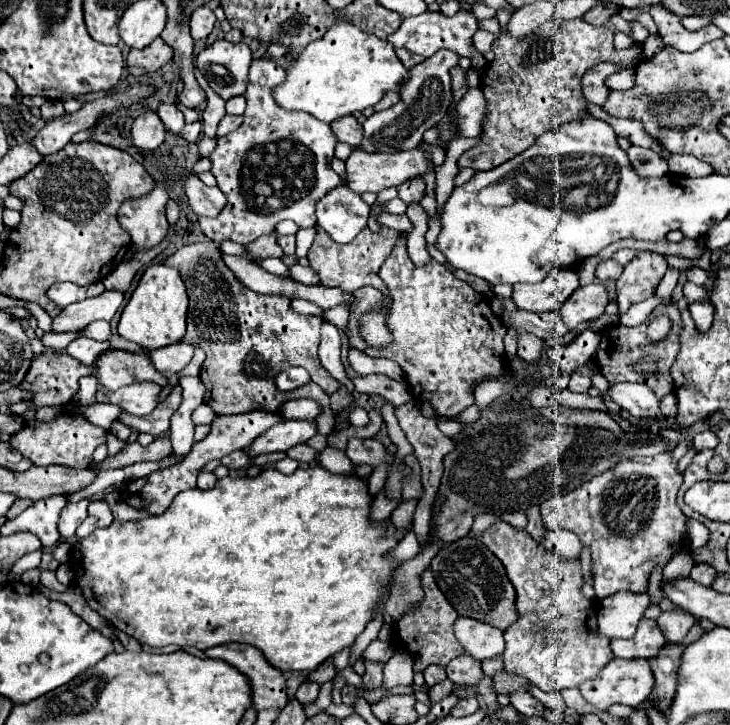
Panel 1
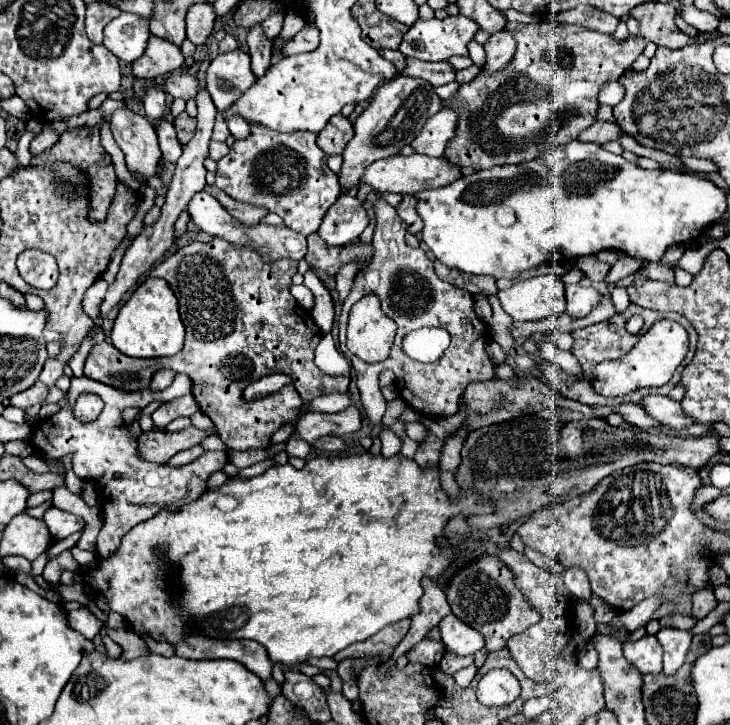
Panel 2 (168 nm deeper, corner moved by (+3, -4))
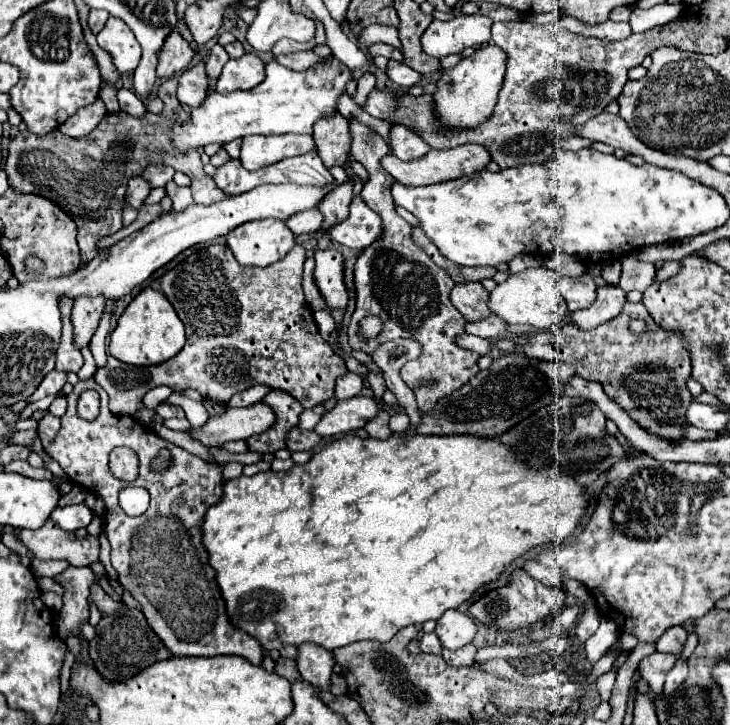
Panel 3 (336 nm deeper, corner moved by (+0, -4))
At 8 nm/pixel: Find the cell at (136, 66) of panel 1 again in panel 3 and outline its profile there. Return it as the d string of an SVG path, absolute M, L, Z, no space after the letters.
M173 31L165 43L163 49L159 51L159 65L157 65L157 77L161 79L169 79L175 77L177 73L185 71L187 65L193 59L193 49L189 47L189 43L177 33Z

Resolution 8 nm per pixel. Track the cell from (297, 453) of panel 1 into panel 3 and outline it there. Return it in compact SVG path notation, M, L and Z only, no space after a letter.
M313 407L313 409L305 409L299 417L299 423L297 423L297 429L305 431L305 429L313 429L319 421L319 417L325 413L323 407Z

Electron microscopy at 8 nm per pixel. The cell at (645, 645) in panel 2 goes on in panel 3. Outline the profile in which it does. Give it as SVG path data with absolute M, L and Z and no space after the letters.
M651 653L647 657L641 659L639 663L639 675L649 683L649 687L655 693L663 693L663 681L665 681L665 673L667 669L671 669L671 665L675 663L675 655L673 653Z

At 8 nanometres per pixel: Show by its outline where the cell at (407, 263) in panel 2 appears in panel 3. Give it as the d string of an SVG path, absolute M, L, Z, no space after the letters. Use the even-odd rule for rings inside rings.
M351 119L351 155L367 169L369 181L363 185L361 197L363 201L383 219L381 237L361 251L361 257L355 263L355 313L351 315L351 323L347 329L349 347L353 351L365 351L373 355L373 351L395 337L413 337L423 345L423 355L415 361L409 361L401 367L401 379L415 391L417 405L421 413L429 413L435 409L439 399L451 395L461 385L465 385L471 377L479 373L477 361L479 353L463 349L455 343L457 335L465 333L467 321L449 301L449 293L455 287L453 279L439 269L431 257L411 241L411 225L395 213L395 203L391 197L393 179L379 165L379 159L389 153L387 143L379 137L371 137L371 129L359 125L359 121ZM365 315L377 315L383 319L385 329L375 343L361 343L357 337L359 321Z

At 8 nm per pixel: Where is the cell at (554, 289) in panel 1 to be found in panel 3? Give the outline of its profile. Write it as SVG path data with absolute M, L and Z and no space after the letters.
M545 265L509 275L505 283L497 285L489 293L489 309L507 323L527 323L535 329L551 329L553 325L561 323L569 313L567 303L557 287L557 275Z

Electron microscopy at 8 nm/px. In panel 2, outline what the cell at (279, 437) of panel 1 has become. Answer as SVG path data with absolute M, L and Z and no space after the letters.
M350 405L340 413L316 413L310 411L300 417L294 433L312 443L324 435L346 435L358 431L362 425L362 413L358 407Z

